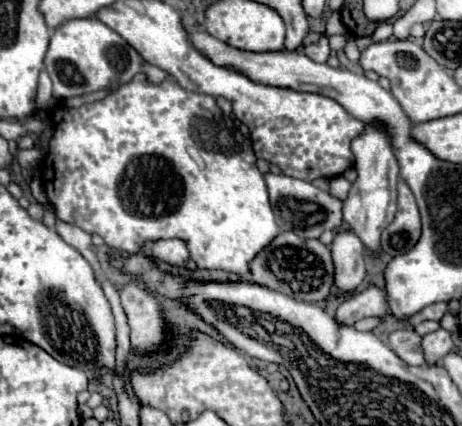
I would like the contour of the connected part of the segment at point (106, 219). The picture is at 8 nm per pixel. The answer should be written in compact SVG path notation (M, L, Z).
M138 74L130 84L120 86L116 92L108 94L104 100L80 106L80 108L54 108L52 112L64 112L62 120L54 126L55 132L50 140L50 152L42 164L42 184L46 188L46 196L48 202L54 206L56 216L62 218L64 222L76 224L82 230L86 230L88 234L100 234L104 238L104 242L110 248L134 254L140 250L140 246L144 246L148 240L160 240L160 238L184 238L188 242L190 248L190 256L192 260L200 266L200 268L208 268L208 270L226 270L226 272L234 272L240 276L250 276L250 262L258 256L260 250L264 250L278 234L280 228L274 220L274 212L268 200L268 190L266 190L266 182L264 176L260 174L260 170L256 168L256 156L252 146L242 146L226 128L226 122L222 118L222 110L218 108L216 100L212 96L206 94L196 94L196 92L186 92L184 88L180 88L174 80L164 80L160 84L148 84L146 78L142 74Z

